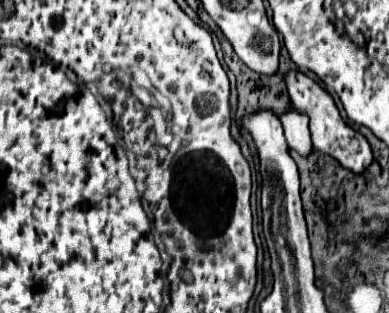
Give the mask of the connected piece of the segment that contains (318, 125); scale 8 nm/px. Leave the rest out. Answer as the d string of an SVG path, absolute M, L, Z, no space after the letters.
M291 71L287 77L287 89L289 89L289 97L293 107L301 113L309 117L309 129L311 129L311 137L313 137L313 147L319 149L325 155L331 155L333 159L337 159L345 169L353 171L355 175L361 175L371 163L373 163L373 151L367 143L367 139L353 131L339 115L339 109L333 101L333 97L321 87L317 85L313 79L309 79L307 75L299 73L299 71Z

